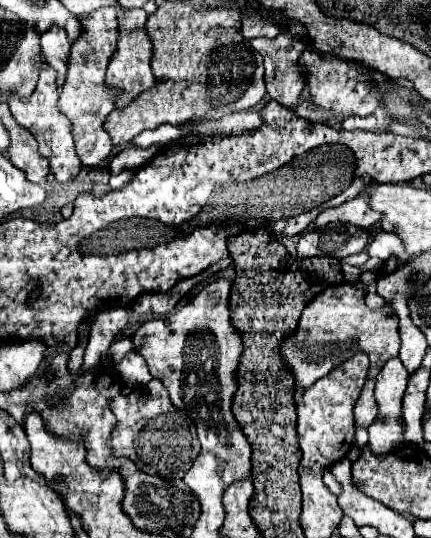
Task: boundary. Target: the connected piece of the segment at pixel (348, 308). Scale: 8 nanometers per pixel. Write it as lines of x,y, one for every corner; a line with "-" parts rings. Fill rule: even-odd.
348,283
336,285
336,287
326,287
308,307
302,311
300,323
296,333
284,341
282,345
282,355
288,365
288,369
296,377
298,389
308,387
308,383
314,383
316,379
324,377
332,367
340,365
346,357
352,353
364,351
370,355
370,389
363,387
358,400
356,401
356,427
368,427
372,419
376,419
376,401
374,401
374,379
384,367
384,363
392,357
398,355
400,351
400,325
398,325
398,315
390,305
382,305
378,309
370,309
364,303
366,291
356,289
-
352,345
352,349
348,347
-
364,403
364,405
360,405

